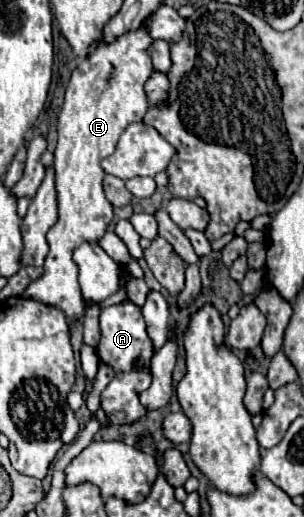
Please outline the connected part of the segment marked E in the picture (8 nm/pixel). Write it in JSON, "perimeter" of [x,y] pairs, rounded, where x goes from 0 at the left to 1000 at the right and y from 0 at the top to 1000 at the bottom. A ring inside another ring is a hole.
{"perimeter":[[[467,46],[441,62],[414,62],[362,85],[322,85],[309,101],[257,124],[217,170],[211,205],[191,228],[191,279],[178,294],[191,429],[158,445],[158,495],[145,530],[105,545],[72,573],[151,584],[204,600],[224,615],[257,615],[276,600],[276,580],[257,553],[257,515],[237,503],[237,484],[289,464],[329,464],[368,426],[368,395],[336,368],[342,329],[329,313],[382,290],[395,255],[428,236],[467,236],[487,197],[474,162],[500,147],[493,89],[500,70]]]}

